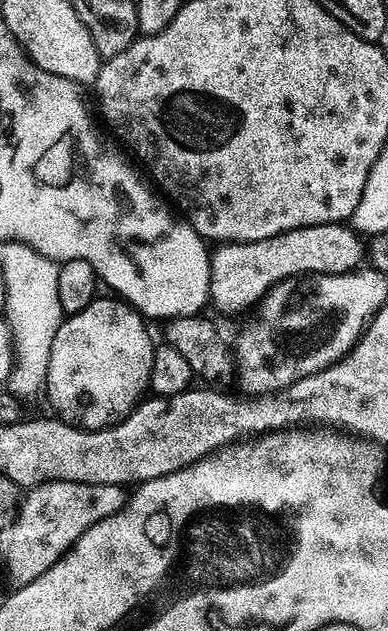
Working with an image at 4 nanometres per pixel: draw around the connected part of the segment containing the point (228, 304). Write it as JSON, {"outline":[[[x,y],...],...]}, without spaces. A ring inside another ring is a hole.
{"outline":[[[330,222],[290,230],[269,240],[228,242],[210,251],[211,297],[223,310],[243,310],[267,297],[271,287],[308,274],[349,274],[365,262],[365,242],[350,225]]]}

